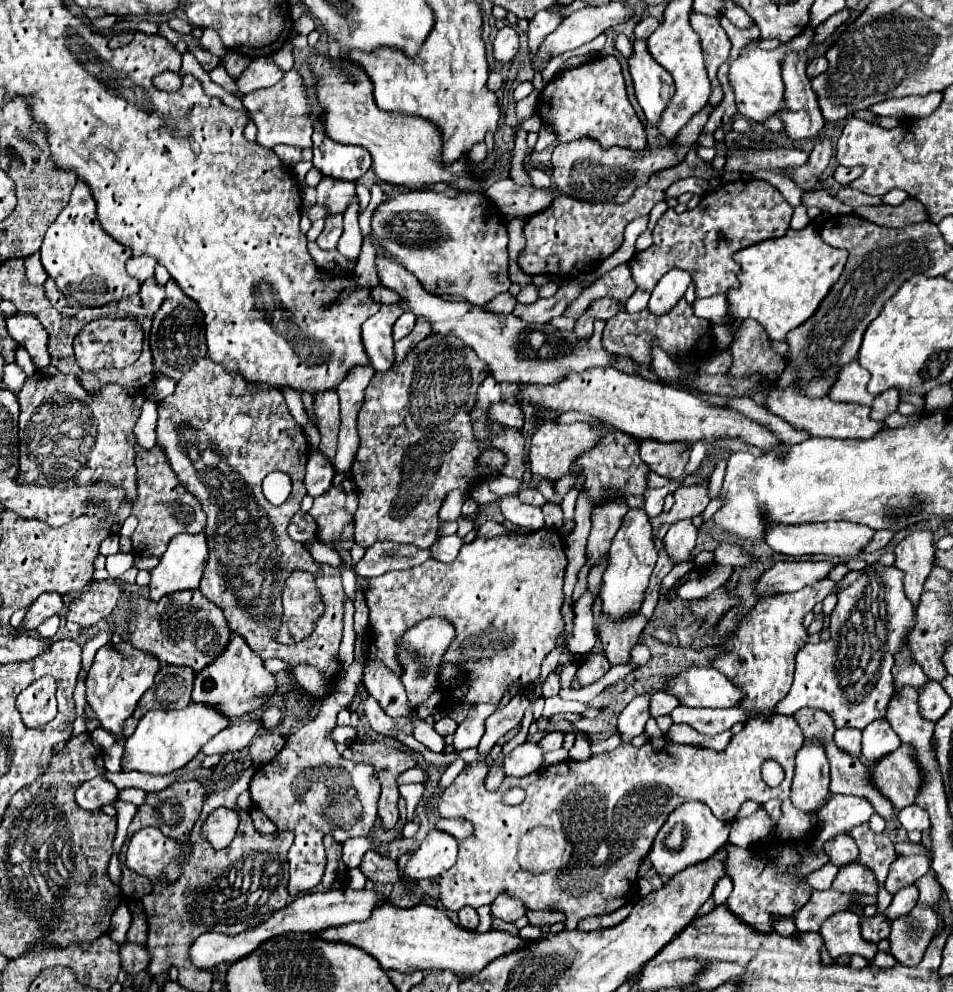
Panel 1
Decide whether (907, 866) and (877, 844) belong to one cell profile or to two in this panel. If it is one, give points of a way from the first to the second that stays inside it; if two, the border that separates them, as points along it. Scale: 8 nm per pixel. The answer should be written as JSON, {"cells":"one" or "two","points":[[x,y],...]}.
{"cells":"two","points":[[894,895],[892,895],[886,889],[885,882],[888,878],[888,873],[890,872],[890,865],[893,865],[893,862],[899,856]]}

